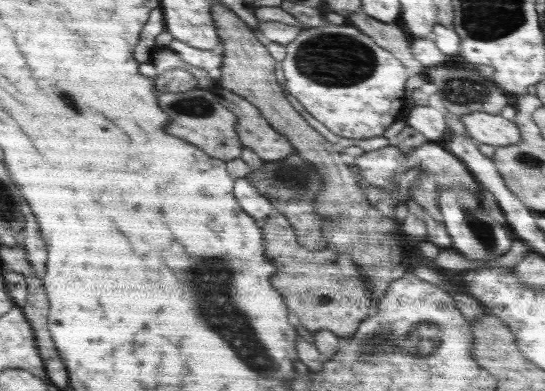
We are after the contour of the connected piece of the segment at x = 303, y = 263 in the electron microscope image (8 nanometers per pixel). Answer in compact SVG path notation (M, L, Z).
M273 213L271 217L263 220L263 239L265 243L265 257L269 261L273 261L275 265L275 277L271 279L273 287L285 297L289 309L297 315L299 323L309 330L310 332L317 332L319 330L327 330L337 334L341 338L353 335L359 324L369 316L376 307L374 299L368 290L368 285L361 283L365 278L359 273L356 263L353 263L349 256L337 253L335 249L327 247L323 251L307 251L303 249L297 241L294 229L288 220L278 213Z

